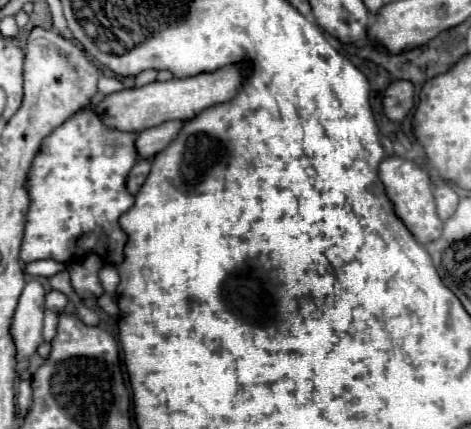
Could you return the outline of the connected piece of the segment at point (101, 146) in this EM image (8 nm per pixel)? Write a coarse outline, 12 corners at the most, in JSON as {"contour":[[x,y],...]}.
{"contour":[[87,107],[27,173],[21,261],[123,261],[137,133]]}

